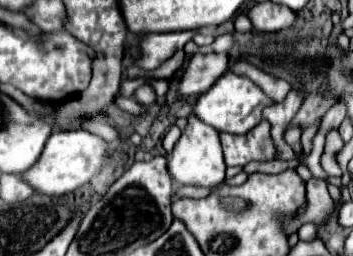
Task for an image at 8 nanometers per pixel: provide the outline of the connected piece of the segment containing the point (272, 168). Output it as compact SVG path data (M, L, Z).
M274 160L271 162L249 162L245 165L243 171L251 174L254 172L266 173L266 174L278 174L286 169L296 169L297 164L301 164L299 160Z

